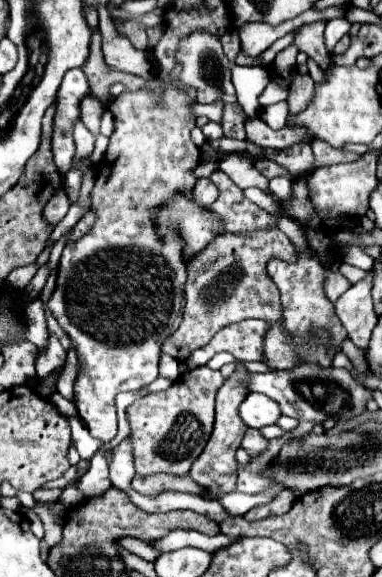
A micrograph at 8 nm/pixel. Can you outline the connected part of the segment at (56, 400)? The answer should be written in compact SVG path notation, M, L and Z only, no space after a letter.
M55 392L49 397L50 402L67 417L77 416L77 410L75 405L65 399L59 392Z

